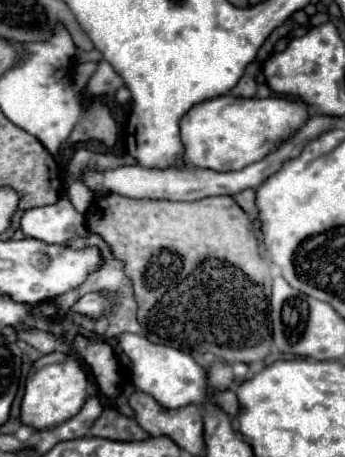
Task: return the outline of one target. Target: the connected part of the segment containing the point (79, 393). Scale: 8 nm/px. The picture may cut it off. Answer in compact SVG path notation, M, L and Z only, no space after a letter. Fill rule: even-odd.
M49 353L37 359L27 375L25 397L21 403L21 421L35 429L47 429L75 417L87 399L87 371L81 361L69 353Z

